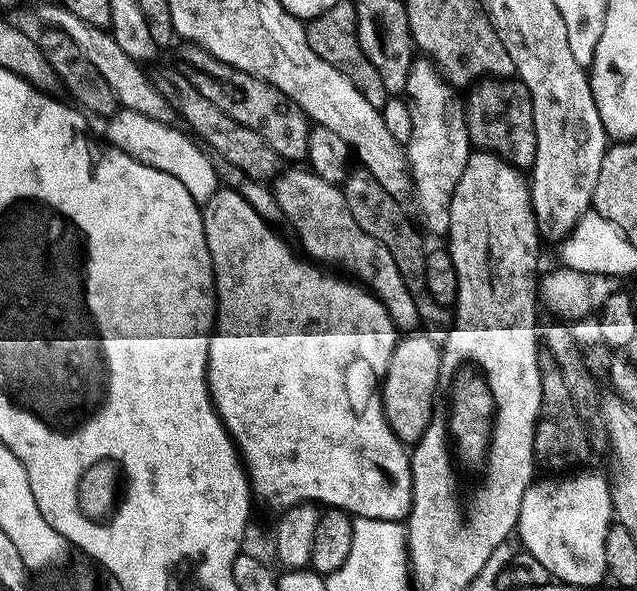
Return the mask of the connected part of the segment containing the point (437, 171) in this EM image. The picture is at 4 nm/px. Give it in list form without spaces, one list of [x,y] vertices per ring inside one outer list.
[[[414,67],[408,75],[404,94],[412,115],[412,135],[404,145],[406,164],[410,166],[412,201],[418,204],[418,213],[422,216],[420,225],[427,234],[449,234],[452,195],[472,152],[463,102],[454,91],[446,97],[446,88],[447,83],[437,69]]]

